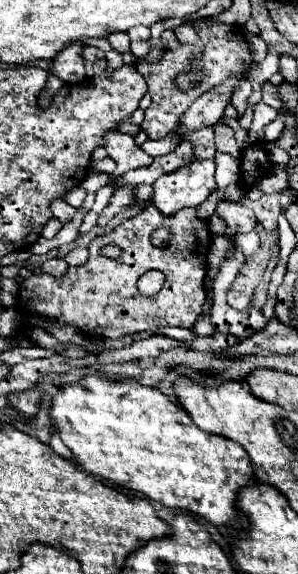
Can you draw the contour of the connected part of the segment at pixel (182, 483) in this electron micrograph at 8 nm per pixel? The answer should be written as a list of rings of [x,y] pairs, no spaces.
[[[89,374],[75,384],[61,384],[57,388],[51,402],[51,422],[63,444],[87,472],[111,480],[123,488],[143,492],[151,500],[165,506],[197,512],[215,526],[237,524],[237,490],[253,480],[253,468],[247,452],[233,440],[197,428],[185,408],[173,404],[157,388],[143,386],[135,378],[111,380],[99,374]]]

